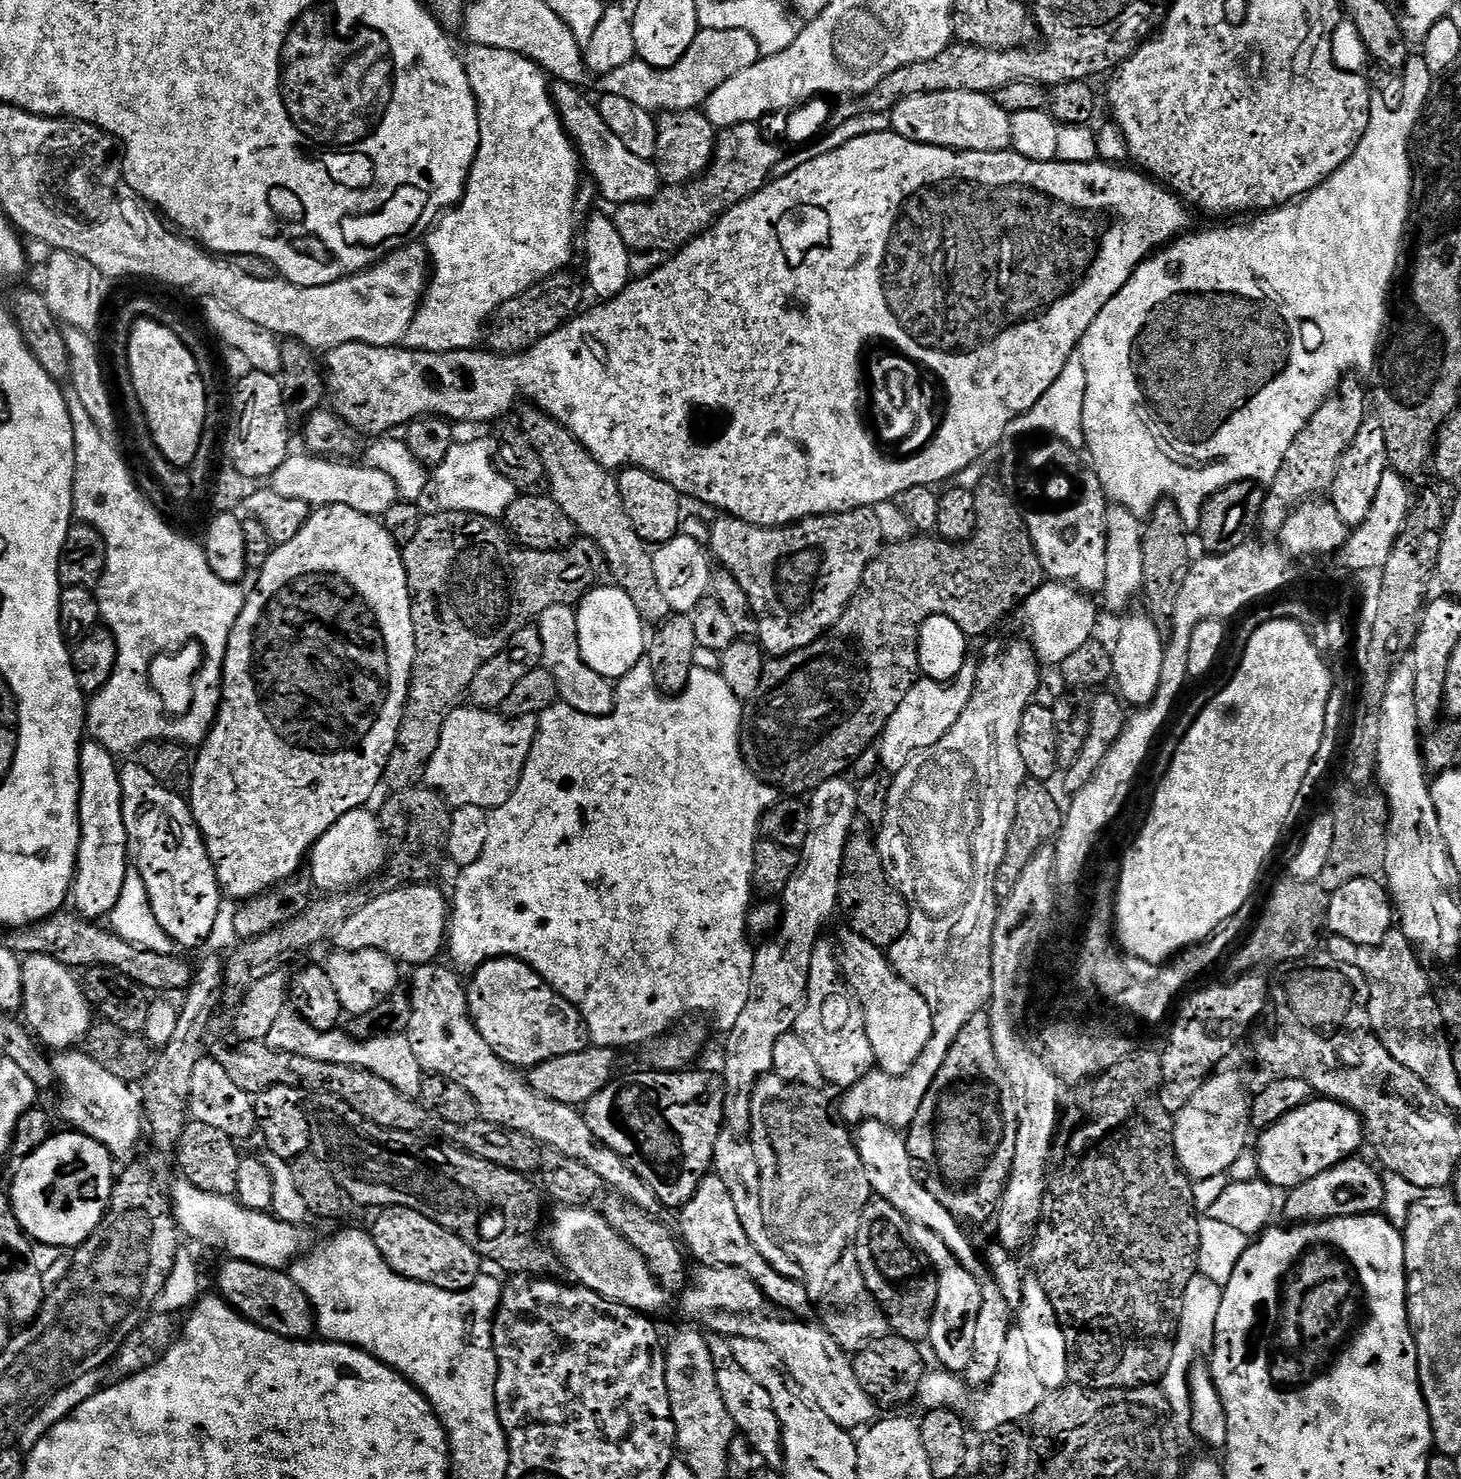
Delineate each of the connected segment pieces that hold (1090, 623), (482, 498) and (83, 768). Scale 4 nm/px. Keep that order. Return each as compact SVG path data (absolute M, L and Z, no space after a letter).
M1046 582L1034 594L1030 594L1022 605L1024 624L1028 627L1027 639L1030 641L1037 657L1045 665L1058 666L1082 642L1093 639L1096 628L1096 604L1091 595L1081 589L1063 582Z
M478 438L470 442L458 440L452 444L445 460L442 461L434 472L434 490L436 486L439 502L437 505L443 511L478 513L481 516L490 517L495 520L507 513L509 506L515 500L516 491L511 480L505 476L498 466L496 468L492 460L494 452L496 456L496 444L494 448L493 442L488 438Z
M90 738L80 746L80 845L76 863L76 879L72 881L71 899L76 899L75 911L93 922L108 918L121 897L130 865L126 822L122 818L122 782L117 757Z

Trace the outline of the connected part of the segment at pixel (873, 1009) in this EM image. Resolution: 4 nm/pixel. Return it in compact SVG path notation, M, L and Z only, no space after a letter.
M845 930L838 939L838 959L848 986L858 998L866 1018L866 1032L879 1069L903 1076L918 1062L932 1037L932 1011L926 998L892 968L885 949Z

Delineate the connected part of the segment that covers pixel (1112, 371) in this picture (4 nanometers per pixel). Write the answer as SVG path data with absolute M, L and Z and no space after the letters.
M1420 54L1409 55L1408 61L1406 61L1403 66L1402 75L1404 75L1404 85L1400 88L1400 105L1398 105L1397 108L1387 108L1387 106L1380 101L1380 98L1373 99L1372 111L1368 117L1368 129L1363 138L1360 139L1360 145L1354 150L1352 157L1349 158L1326 183L1320 184L1315 190L1309 192L1307 196L1297 199L1295 202L1289 202L1271 210L1261 211L1259 215L1257 215L1260 217L1258 217L1257 220L1250 221L1249 224L1236 224L1233 228L1212 228L1209 232L1198 233L1197 236L1192 236L1193 234L1181 235L1179 238L1173 240L1171 244L1159 249L1155 254L1149 256L1147 260L1142 261L1134 270L1132 277L1126 282L1126 286L1122 286L1122 290L1118 290L1118 294L1114 294L1114 298L1110 298L1110 302L1106 302L1106 306L1102 306L1098 318L1094 318L1094 322L1086 330L1083 338L1081 338L1078 350L1082 354L1086 368L1086 394L1084 417L1082 418L1086 451L1088 450L1089 454L1092 455L1092 461L1090 461L1091 467L1094 469L1097 478L1102 482L1104 491L1108 494L1109 501L1123 505L1126 509L1130 510L1131 514L1139 518L1147 518L1152 515L1157 504L1167 498L1173 500L1178 506L1178 510L1182 514L1185 524L1189 526L1199 525L1202 506L1218 490L1222 490L1226 486L1230 486L1239 480L1271 482L1278 474L1278 466L1282 466L1282 462L1286 458L1286 450L1290 450L1290 442L1294 442L1294 438L1298 438L1300 431L1308 425L1310 418L1314 414L1314 410L1318 410L1318 406L1322 406L1324 401L1335 393L1336 387L1339 386L1345 375L1351 373L1353 369L1371 369L1373 365L1375 365L1380 341L1386 327L1386 317L1388 316L1388 306L1390 303L1390 289L1394 284L1396 264L1400 261L1400 250L1406 239L1406 233L1410 223L1410 213L1412 211L1412 162L1410 159L1412 134L1420 122L1420 116L1424 112L1424 105L1428 103L1428 95L1432 93L1434 83L1434 74L1430 70L1430 66L1426 66L1423 55Z

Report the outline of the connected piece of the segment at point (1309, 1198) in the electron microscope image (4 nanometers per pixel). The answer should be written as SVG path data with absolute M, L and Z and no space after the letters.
M1359 1155L1330 1166L1330 1170L1322 1170L1322 1174L1314 1174L1306 1182L1291 1189L1282 1200L1282 1216L1293 1225L1315 1224L1317 1220L1333 1220L1347 1216L1370 1216L1384 1211L1386 1190L1381 1169L1375 1163L1367 1164Z

